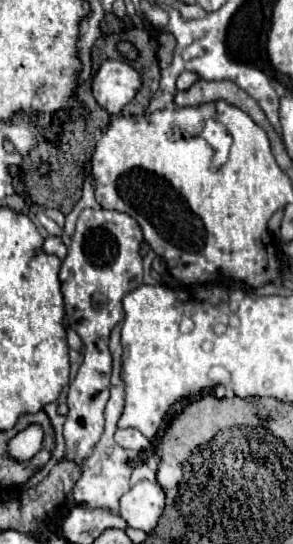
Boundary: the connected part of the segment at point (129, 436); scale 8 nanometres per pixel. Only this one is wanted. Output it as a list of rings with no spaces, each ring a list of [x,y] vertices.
[[[126,428],[126,430],[116,430],[114,434],[114,440],[122,446],[122,448],[128,448],[128,450],[144,450],[150,440],[136,428]]]

